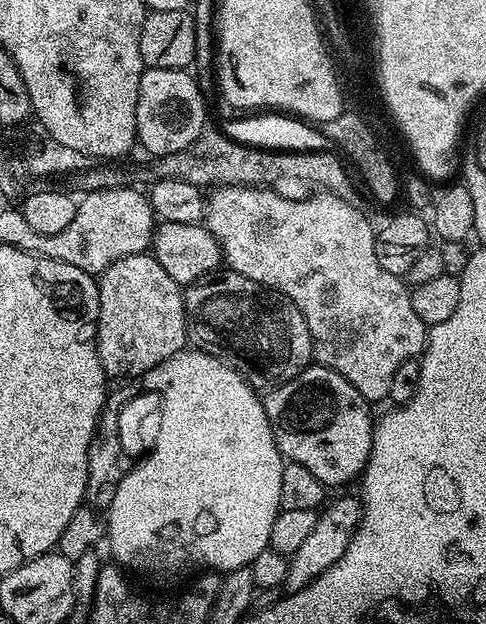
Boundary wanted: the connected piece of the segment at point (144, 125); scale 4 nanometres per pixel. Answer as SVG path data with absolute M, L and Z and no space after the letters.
M147 68L141 78L137 94L137 122L135 135L148 157L175 154L185 149L205 131L207 108L199 93L199 84L190 71Z

